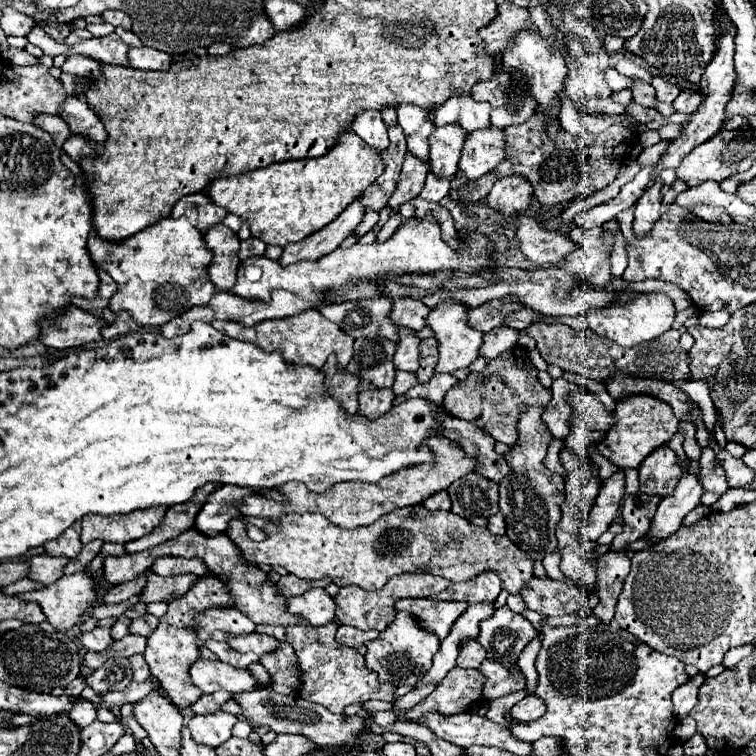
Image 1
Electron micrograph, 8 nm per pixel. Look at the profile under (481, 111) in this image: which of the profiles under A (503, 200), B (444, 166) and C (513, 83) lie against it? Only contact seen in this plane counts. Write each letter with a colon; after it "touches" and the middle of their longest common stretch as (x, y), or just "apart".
A: apart
B: touches (456, 123)
C: touches (482, 101)

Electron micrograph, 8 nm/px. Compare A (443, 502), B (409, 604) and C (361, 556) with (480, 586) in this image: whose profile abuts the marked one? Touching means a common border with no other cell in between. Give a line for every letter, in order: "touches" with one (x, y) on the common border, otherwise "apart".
A: apart
B: touches (452, 600)
C: touches (480, 574)

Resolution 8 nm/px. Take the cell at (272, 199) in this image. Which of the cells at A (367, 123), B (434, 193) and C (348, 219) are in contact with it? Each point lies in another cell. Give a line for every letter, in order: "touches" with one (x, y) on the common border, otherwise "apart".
A: touches (364, 140)
B: apart
C: touches (325, 225)

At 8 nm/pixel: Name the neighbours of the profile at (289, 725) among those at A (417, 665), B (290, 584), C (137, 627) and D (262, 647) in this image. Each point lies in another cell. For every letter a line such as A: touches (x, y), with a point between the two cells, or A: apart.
A: apart
B: apart
C: apart
D: apart

